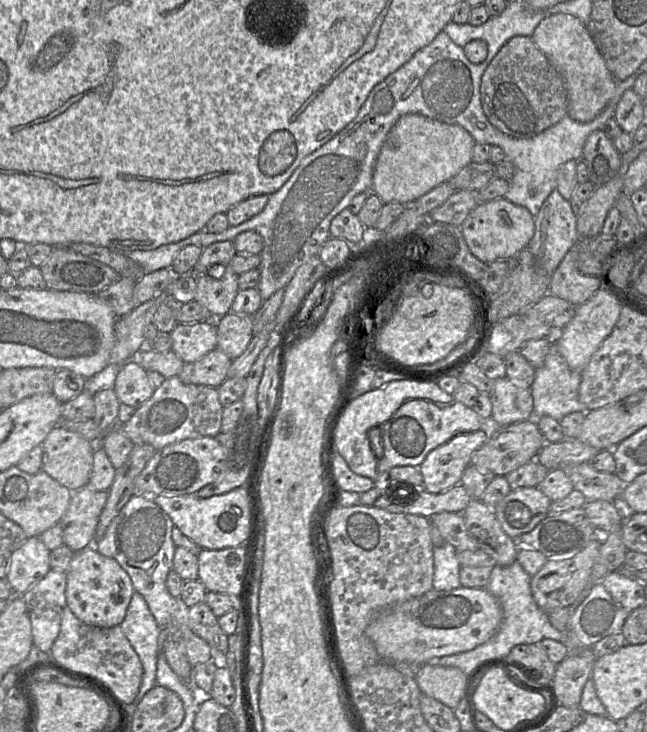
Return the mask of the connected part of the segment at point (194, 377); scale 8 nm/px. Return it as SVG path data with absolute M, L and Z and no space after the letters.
M215 348L193 363L184 363L178 378L186 384L218 388L226 379L232 363L223 351Z

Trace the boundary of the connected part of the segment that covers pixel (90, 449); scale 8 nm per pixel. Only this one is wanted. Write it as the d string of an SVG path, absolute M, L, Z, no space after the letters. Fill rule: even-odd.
M57 425L41 447L42 470L50 477L71 491L88 485L96 444Z

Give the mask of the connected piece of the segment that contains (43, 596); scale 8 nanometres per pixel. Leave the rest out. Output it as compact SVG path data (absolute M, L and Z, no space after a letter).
M50 569L45 577L23 595L31 621L33 644L49 653L57 638L66 607L66 571Z

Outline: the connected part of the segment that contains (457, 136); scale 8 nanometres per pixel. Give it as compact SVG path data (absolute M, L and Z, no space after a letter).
M405 114L389 131L377 156L371 191L384 204L412 204L472 163L475 144L470 133L459 125L445 124L420 114Z

